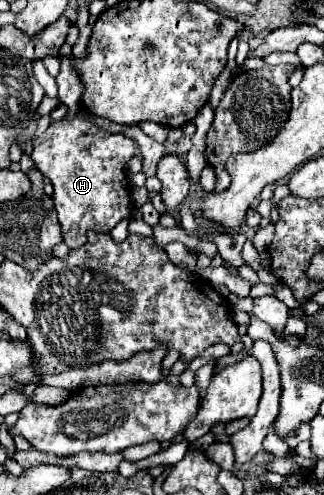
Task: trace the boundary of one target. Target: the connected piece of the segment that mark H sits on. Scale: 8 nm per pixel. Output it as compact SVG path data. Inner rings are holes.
M75 117L73 121L55 121L39 139L33 141L31 159L55 187L53 201L63 241L69 249L85 245L87 231L109 233L121 219L131 217L131 183L125 173L125 163L135 155L135 149L135 141L119 133L107 133L83 117Z

